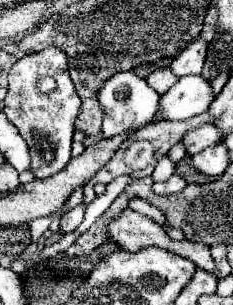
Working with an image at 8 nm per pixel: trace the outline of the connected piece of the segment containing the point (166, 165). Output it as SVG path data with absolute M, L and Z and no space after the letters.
M163 156L163 158L157 162L155 170L153 170L153 180L155 180L155 182L167 180L167 178L173 174L173 170L175 170L175 164L173 164L167 156Z

